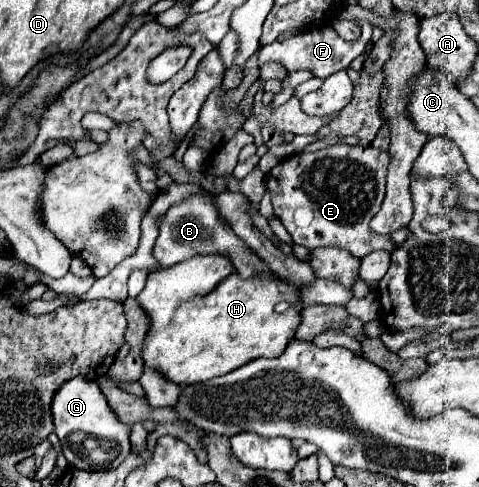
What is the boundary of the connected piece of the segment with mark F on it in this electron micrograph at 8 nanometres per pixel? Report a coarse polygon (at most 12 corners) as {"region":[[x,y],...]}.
{"region":[[355,20],[361,38],[345,42],[315,28],[261,48],[259,64],[281,62],[327,78],[364,52],[373,26]]}

